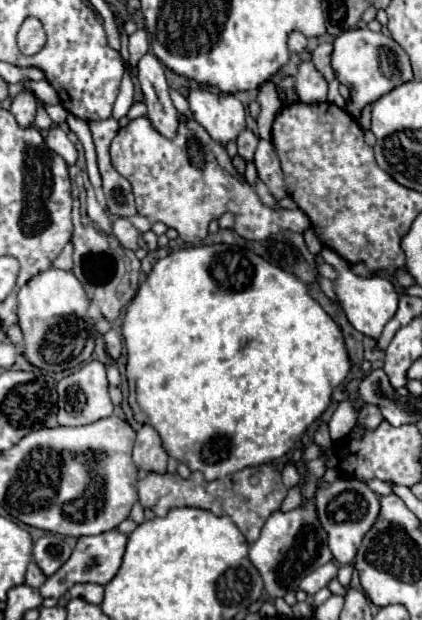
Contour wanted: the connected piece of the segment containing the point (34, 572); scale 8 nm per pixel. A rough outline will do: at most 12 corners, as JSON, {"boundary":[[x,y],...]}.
{"boundary":[[32,560],[26,570],[26,584],[40,588],[46,580],[44,572]]}

